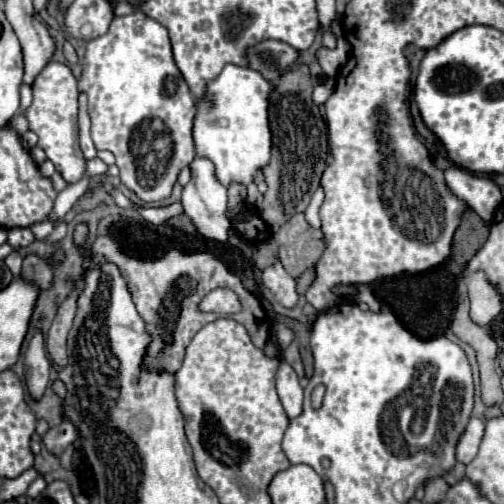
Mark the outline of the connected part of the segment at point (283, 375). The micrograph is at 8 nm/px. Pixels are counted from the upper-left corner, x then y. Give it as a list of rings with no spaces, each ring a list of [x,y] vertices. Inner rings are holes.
[[[280,362],[280,368],[276,372],[276,390],[288,418],[296,418],[302,412],[304,392],[298,382],[298,376],[286,362]]]

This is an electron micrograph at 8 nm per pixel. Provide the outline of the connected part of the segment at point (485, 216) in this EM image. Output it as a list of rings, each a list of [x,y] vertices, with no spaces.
[[[450,166],[446,172],[446,184],[450,190],[462,198],[484,222],[490,222],[496,206],[502,200],[500,188],[486,176],[476,176],[458,166]]]

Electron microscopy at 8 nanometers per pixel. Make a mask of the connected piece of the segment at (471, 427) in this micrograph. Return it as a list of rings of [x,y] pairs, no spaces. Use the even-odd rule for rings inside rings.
[[[472,418],[466,426],[466,432],[464,436],[460,438],[458,442],[458,448],[456,448],[456,458],[464,464],[470,464],[478,450],[480,450],[480,442],[484,438],[484,428],[486,428],[486,422],[480,420],[480,418]]]

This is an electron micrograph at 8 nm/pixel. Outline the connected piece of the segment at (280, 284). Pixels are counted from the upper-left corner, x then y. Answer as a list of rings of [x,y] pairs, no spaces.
[[[274,264],[268,266],[262,272],[262,284],[274,294],[274,298],[286,306],[292,308],[298,302],[298,294],[296,294],[296,282],[290,274],[286,274],[286,270],[282,268],[282,264]]]

